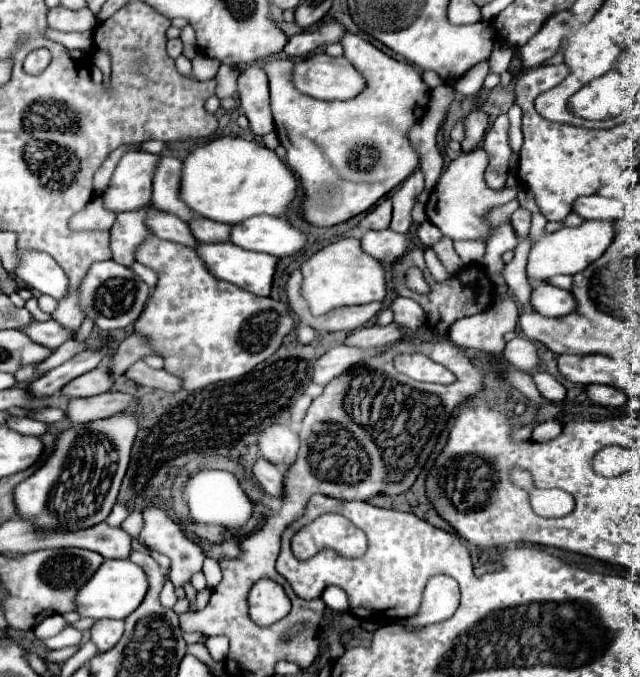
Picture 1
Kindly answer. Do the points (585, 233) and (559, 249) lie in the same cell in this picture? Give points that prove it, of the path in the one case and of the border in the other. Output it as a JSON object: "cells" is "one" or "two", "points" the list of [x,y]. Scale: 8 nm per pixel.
{"cells":"one","points":[[573,247]]}

